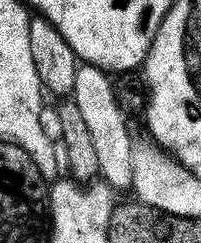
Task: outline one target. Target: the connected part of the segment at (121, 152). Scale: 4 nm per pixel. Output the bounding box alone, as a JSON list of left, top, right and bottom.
[71,64,135,190]

